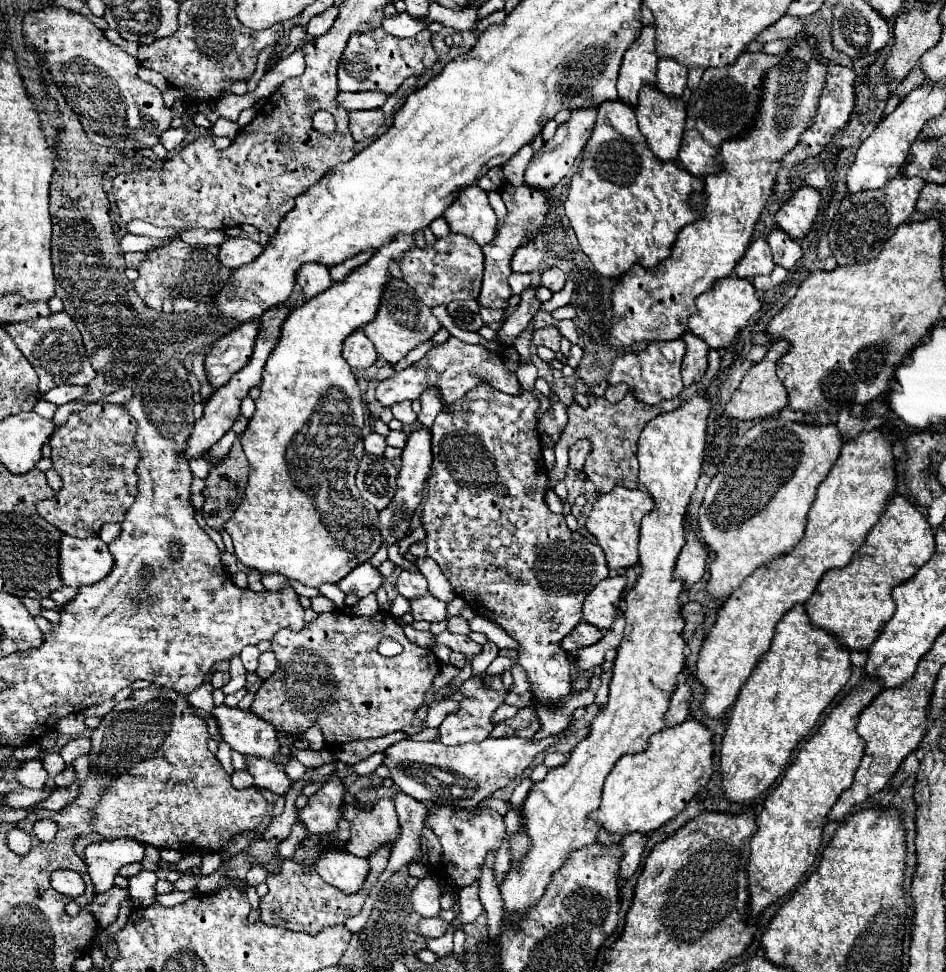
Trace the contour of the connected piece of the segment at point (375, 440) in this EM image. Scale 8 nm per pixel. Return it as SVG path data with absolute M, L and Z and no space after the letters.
M370 431L370 433L364 437L364 445L366 445L366 447L364 447L366 453L370 453L370 455L382 455L382 453L384 453L384 447L386 447L386 441L384 441L382 435Z

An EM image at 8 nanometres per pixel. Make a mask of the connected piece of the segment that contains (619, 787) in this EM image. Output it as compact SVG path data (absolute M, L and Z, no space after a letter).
M684 721L682 725L676 725L672 729L662 729L660 733L650 737L650 743L644 751L640 751L636 755L628 753L618 759L618 763L606 777L602 803L600 803L598 811L592 813L592 819L598 821L600 827L606 829L608 833L650 835L652 831L656 831L658 827L662 827L664 823L674 819L686 807L686 803L694 797L694 793L710 781L710 775L714 771L712 749L714 749L712 733L706 727L702 727L698 721Z

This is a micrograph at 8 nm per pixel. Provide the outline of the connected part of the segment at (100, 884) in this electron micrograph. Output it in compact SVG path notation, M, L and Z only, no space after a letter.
M128 837L90 843L84 849L84 861L88 865L88 873L96 893L108 891L114 885L114 877L118 875L120 867L128 863L140 863L142 859L144 859L144 845Z

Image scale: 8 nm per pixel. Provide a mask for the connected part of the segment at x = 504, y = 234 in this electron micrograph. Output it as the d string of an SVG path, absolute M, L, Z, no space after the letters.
M504 185L498 193L508 209L508 215L498 221L494 239L482 247L482 251L484 251L484 281L482 281L482 291L478 295L478 303L484 307L508 309L508 299L512 297L512 291L508 285L508 277L512 275L512 269L510 269L512 255L516 253L518 247L522 247L524 243L532 241L538 235L540 225L544 225L544 219L548 217L552 193L536 193L536 189L528 189L528 185L518 185L518 187Z

